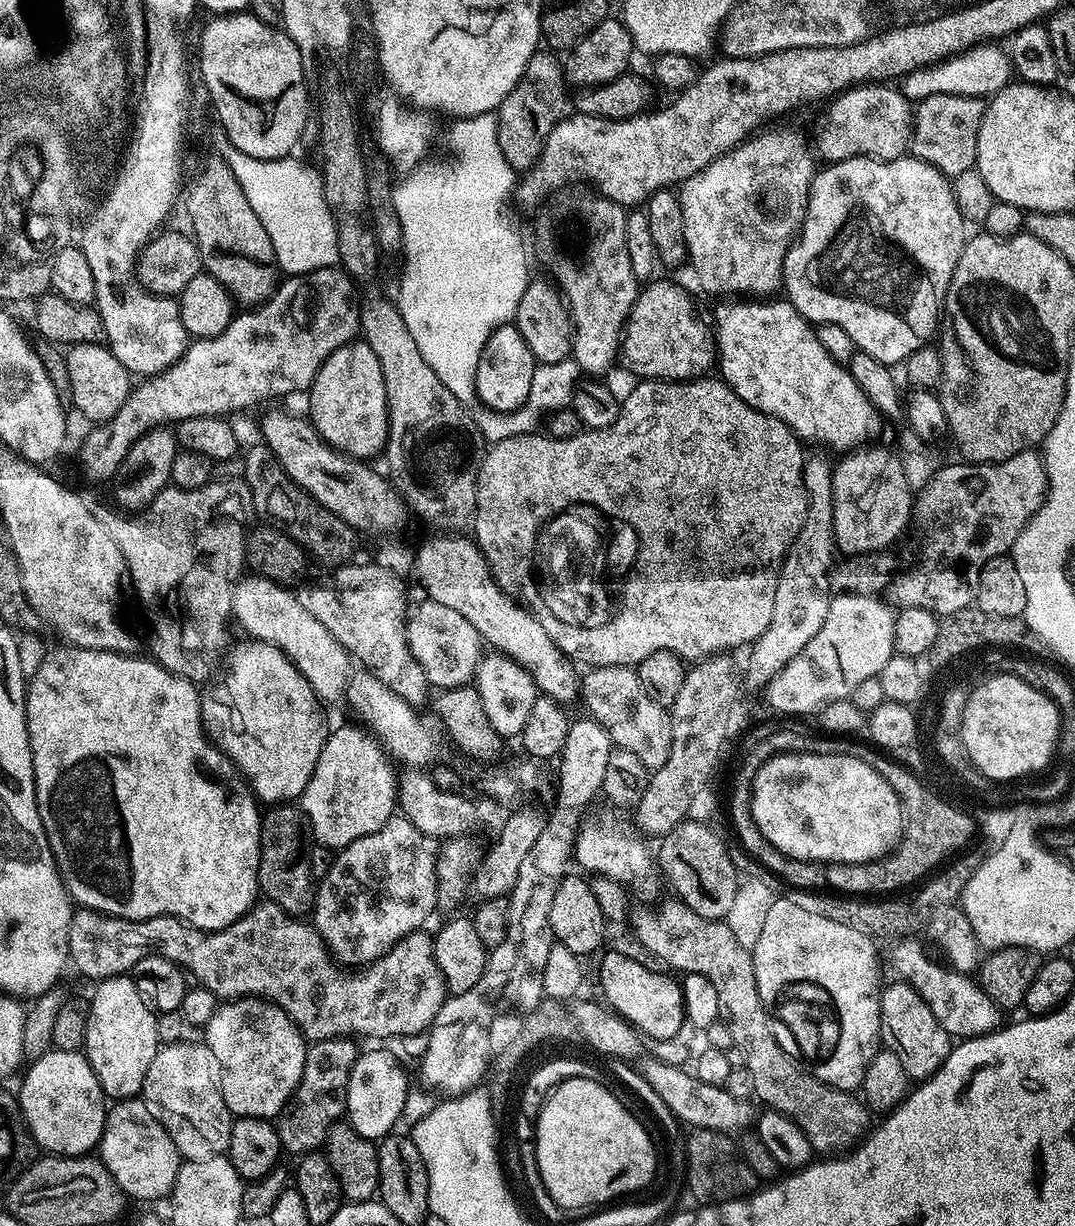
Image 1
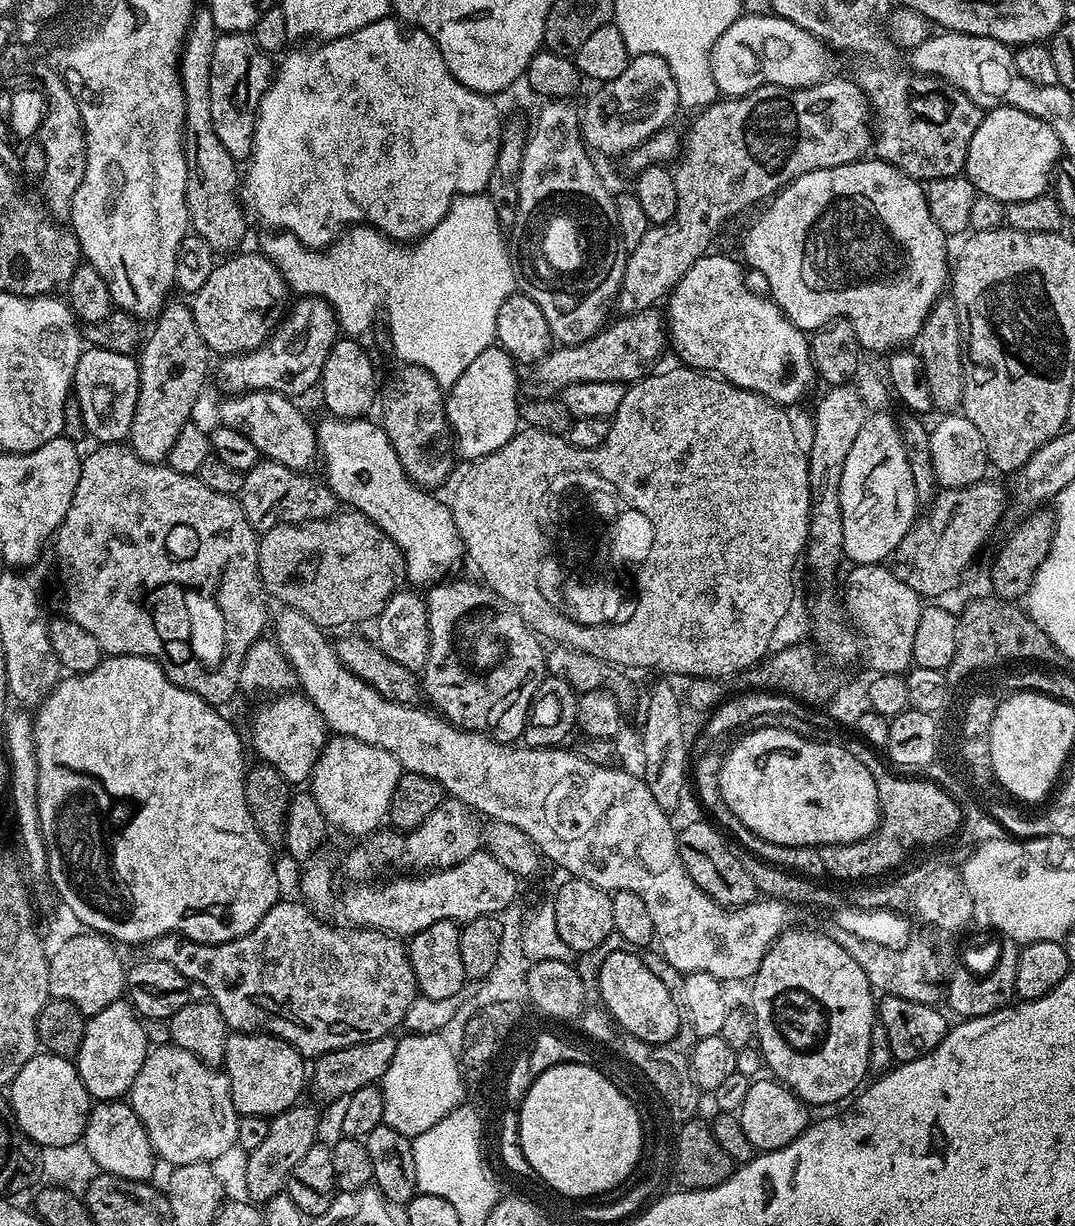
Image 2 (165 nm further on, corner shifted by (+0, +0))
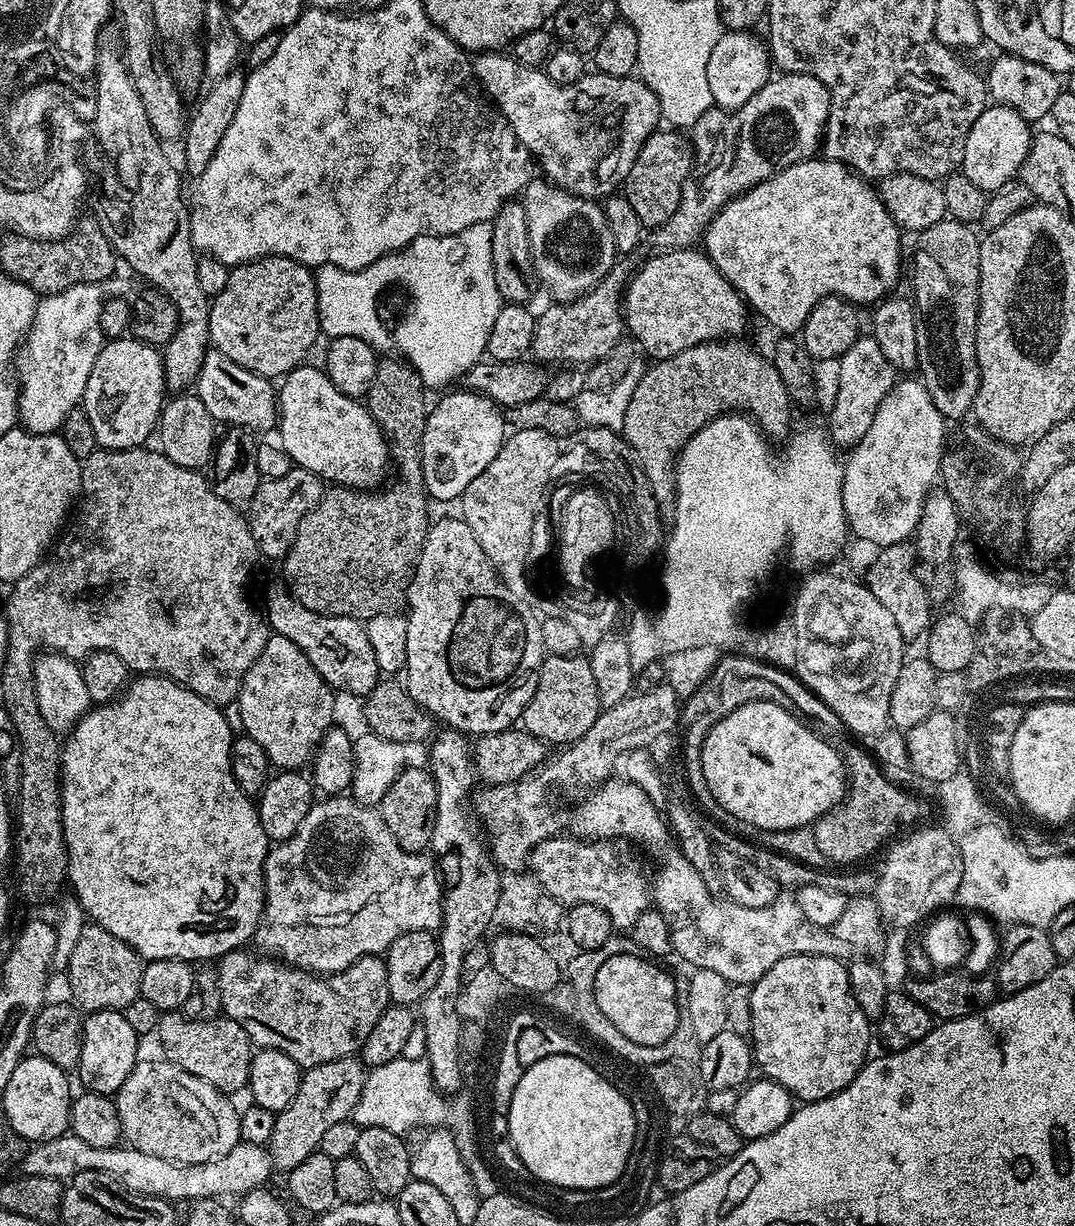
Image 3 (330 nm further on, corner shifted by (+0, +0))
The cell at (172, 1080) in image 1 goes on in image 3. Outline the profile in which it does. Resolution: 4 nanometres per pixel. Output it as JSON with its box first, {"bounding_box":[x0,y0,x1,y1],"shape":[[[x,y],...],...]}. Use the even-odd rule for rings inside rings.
{"bounding_box":[115,1058,241,1164],"shape":[[[163,1058],[141,1059],[134,1070],[122,1082],[120,1091],[115,1093],[116,1109],[120,1119],[120,1135],[131,1147],[146,1154],[158,1154],[158,1158],[170,1158],[174,1162],[193,1164],[210,1162],[226,1154],[235,1144],[241,1143],[240,1112],[231,1104],[229,1097],[219,1092],[210,1082],[182,1070],[177,1064],[169,1064]]]}

